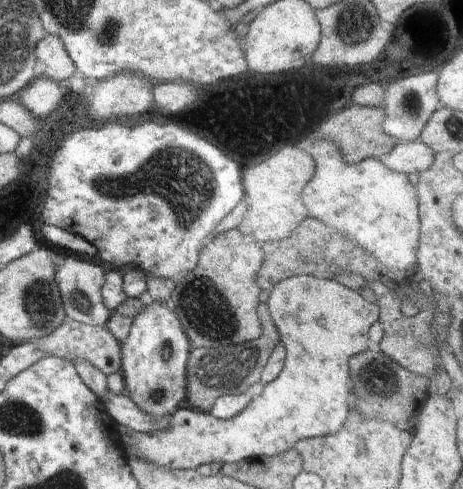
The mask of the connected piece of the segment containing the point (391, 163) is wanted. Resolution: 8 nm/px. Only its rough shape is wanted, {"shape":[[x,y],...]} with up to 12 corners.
{"shape":[[421,140],[396,145],[382,161],[390,170],[416,174],[434,162]]}

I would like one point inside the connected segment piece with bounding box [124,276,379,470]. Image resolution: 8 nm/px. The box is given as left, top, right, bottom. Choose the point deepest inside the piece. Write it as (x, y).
(321, 324)

